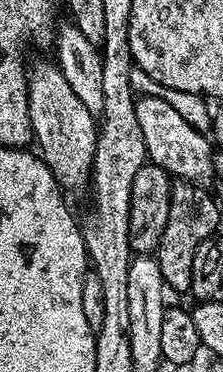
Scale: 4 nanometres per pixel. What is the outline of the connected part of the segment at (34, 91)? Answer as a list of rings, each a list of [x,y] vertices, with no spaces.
[[[53,59],[38,60],[29,69],[26,77],[26,111],[30,113],[30,125],[34,131],[34,140],[38,144],[37,151],[42,161],[52,170],[59,188],[85,189],[90,183],[90,171],[94,168],[94,155],[96,154],[96,142],[98,141],[98,124],[95,113],[90,112],[84,102],[73,92],[72,86],[64,79],[64,74],[58,68]]]

